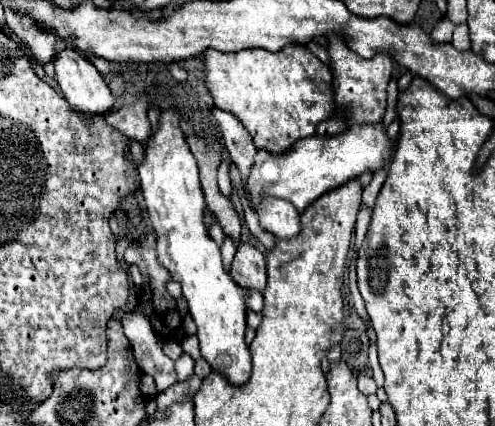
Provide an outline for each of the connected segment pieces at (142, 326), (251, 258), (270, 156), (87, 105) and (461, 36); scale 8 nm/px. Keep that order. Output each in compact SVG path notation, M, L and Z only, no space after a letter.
M132 307L130 311L122 313L120 321L126 337L134 345L134 355L140 369L154 377L156 391L162 393L166 387L174 385L176 381L174 361L164 355L162 345L156 341L156 335L152 331L152 325L146 313L140 307Z
M240 243L230 265L230 277L244 289L262 291L266 287L264 253L252 243Z
M362 125L342 131L332 137L306 137L296 141L284 153L270 153L266 149L258 149L254 157L254 165L246 179L246 191L250 201L260 203L264 197L276 197L290 201L298 213L302 213L312 201L316 201L326 191L340 187L352 177L360 177L364 171L376 171L384 167L390 141L386 139L384 127L378 125Z
M62 49L54 57L56 81L72 105L84 115L104 115L110 111L114 97L100 71L74 49Z
M458 25L458 27L454 29L452 45L454 45L454 47L459 51L466 51L471 49L468 25Z

